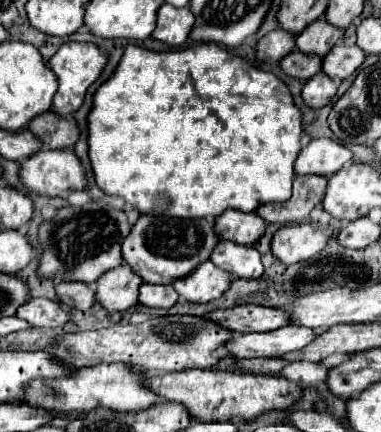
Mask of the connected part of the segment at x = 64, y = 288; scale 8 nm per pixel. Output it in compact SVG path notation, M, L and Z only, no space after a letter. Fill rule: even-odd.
M59 282L55 286L57 292L57 300L65 306L65 308L75 308L75 310L89 310L95 304L95 290L89 288L83 282Z

